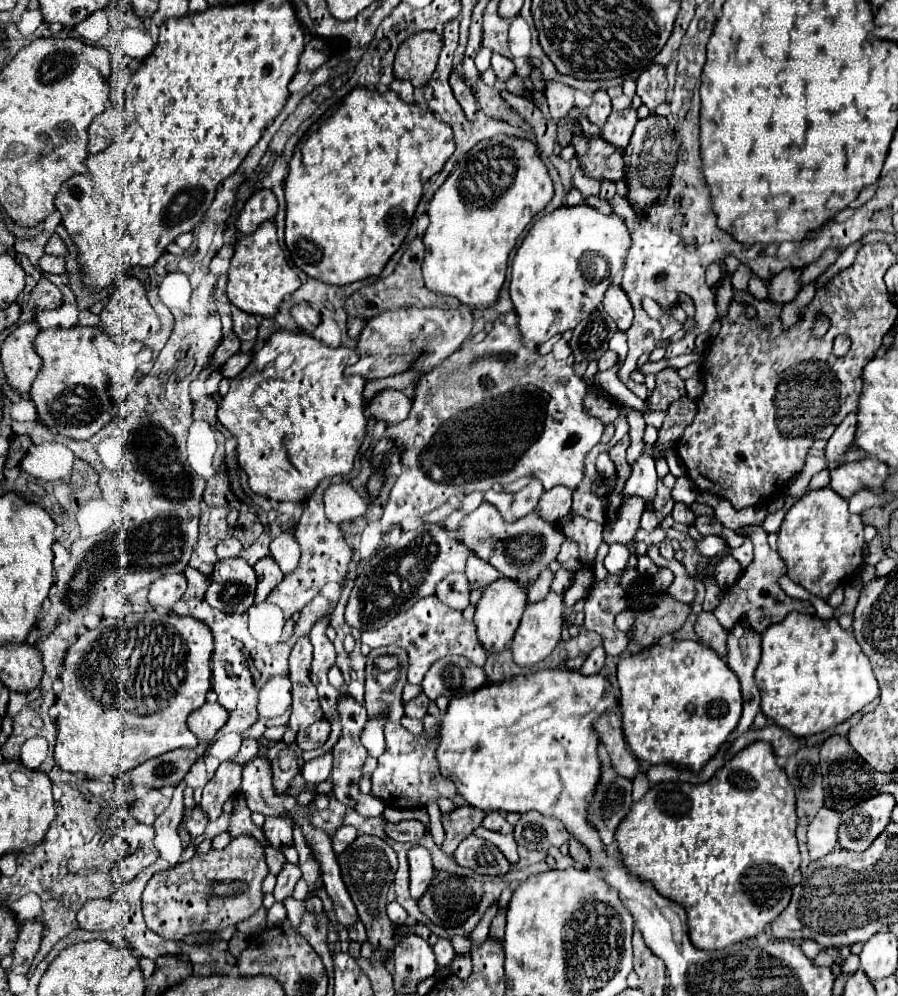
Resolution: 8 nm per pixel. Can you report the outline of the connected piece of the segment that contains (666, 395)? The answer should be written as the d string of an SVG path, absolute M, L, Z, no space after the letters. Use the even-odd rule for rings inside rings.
M664 369L656 375L656 387L654 391L650 391L646 405L648 409L654 411L662 411L668 409L668 405L680 397L686 395L686 387L684 381L678 377L676 369Z

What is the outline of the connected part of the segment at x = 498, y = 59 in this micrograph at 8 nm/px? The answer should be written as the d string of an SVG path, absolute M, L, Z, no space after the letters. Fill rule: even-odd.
M498 53L492 55L492 69L500 83L506 83L514 75L514 63L508 57L502 57Z

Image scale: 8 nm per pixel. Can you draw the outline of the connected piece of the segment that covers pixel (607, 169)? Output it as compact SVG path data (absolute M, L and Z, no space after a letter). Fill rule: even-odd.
M574 133L572 147L574 147L574 155L578 157L578 163L586 177L594 177L600 181L604 179L620 181L624 177L622 151L612 149L610 143L602 141L602 137L586 139Z

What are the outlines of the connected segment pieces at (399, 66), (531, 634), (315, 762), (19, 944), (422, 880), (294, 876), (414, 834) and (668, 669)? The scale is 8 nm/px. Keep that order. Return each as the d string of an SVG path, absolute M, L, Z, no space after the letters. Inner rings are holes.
M420 31L408 37L396 53L394 75L400 81L410 81L414 87L428 83L436 69L442 51L442 37L434 31Z
M550 591L546 595L546 599L526 605L520 627L516 629L516 635L514 635L514 641L512 641L512 647L510 647L516 665L530 667L530 665L544 661L554 651L560 637L562 637L562 595Z
M326 753L324 757L306 761L302 777L310 785L318 785L318 783L330 779L330 771L332 771L332 753Z
M32 921L32 923L24 923L20 927L20 937L16 941L14 953L12 953L12 971L18 975L26 975L32 959L36 955L36 951L40 949L40 941L42 941L42 923L40 921Z
M414 845L408 851L408 863L410 863L410 895L418 901L426 893L436 871L432 867L430 853L420 845Z
M286 863L284 869L278 875L278 883L276 883L276 889L274 889L274 897L276 897L278 903L282 903L284 899L288 899L292 895L294 885L296 885L298 879L300 879L298 867L292 865L292 863Z
M384 819L384 831L390 839L394 841L412 841L412 843L418 843L422 839L422 833L426 833L428 829L416 821L416 819L410 819L410 821L398 821L398 823L392 823L388 819Z
M672 640L668 644L656 643L648 649L640 649L628 659L618 661L618 685L620 685L620 711L622 731L632 753L650 765L668 763L676 767L688 767L698 773L710 757L718 751L718 745L734 731L742 711L740 685L726 665L708 645L694 640Z

